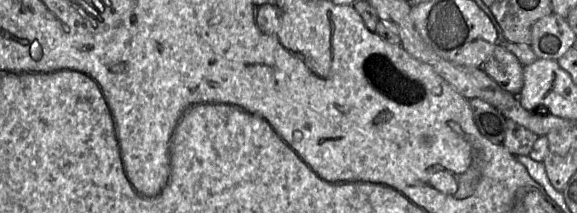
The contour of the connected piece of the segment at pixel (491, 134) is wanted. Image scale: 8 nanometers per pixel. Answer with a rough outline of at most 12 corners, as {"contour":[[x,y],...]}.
{"contour":[[479,98],[469,106],[479,132],[494,144],[505,138],[506,118]]}

